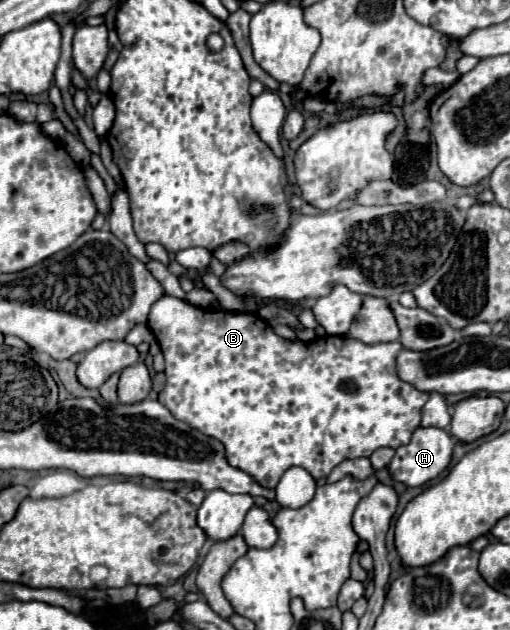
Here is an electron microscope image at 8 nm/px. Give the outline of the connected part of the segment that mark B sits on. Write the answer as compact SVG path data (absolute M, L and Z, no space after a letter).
M161 296L149 312L149 320L147 320L149 330L153 332L155 340L161 346L163 358L165 358L165 376L167 376L167 384L163 388L163 396L159 392L159 400L163 400L163 404L169 408L169 412L177 418L187 422L191 428L219 440L225 446L225 454L231 466L241 468L243 472L247 472L249 476L253 476L253 480L257 484L261 484L263 488L275 488L275 484L279 482L279 478L283 476L283 472L291 466L301 466L305 468L315 480L319 478L327 478L331 474L331 470L347 458L359 458L359 456L371 456L377 448L381 446L391 446L397 448L401 444L407 444L411 440L413 430L419 426L421 422L421 408L427 402L429 394L427 392L419 392L417 388L413 388L411 384L403 382L397 378L395 372L395 358L401 352L401 344L399 342L387 342L387 344L363 344L361 340L349 338L349 336L327 336L327 338L317 338L313 342L303 342L303 340L295 340L295 342L287 342L281 336L277 336L273 332L273 328L261 320L255 314L239 314L239 312L225 312L225 310L215 310L215 308L199 308L189 304L187 300L179 300L173 296Z

